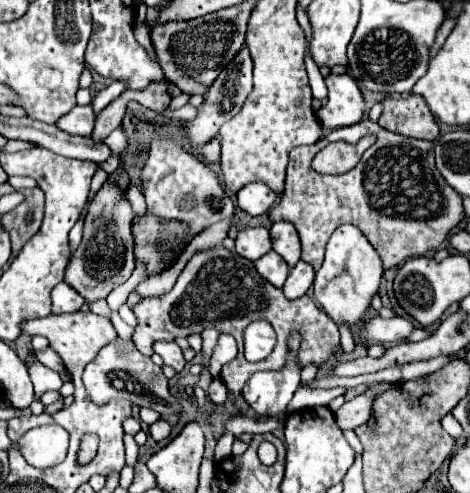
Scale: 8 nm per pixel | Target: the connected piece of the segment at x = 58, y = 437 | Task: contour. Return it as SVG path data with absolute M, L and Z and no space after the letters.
M40 426L28 430L20 440L20 452L34 468L50 468L66 458L68 434L60 426Z

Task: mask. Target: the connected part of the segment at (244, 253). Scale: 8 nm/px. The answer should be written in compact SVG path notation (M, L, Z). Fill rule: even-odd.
M264 226L244 228L236 236L236 252L242 258L248 258L248 260L254 262L254 260L258 260L260 256L264 256L270 250L272 250L272 242L270 242L268 228L264 228Z

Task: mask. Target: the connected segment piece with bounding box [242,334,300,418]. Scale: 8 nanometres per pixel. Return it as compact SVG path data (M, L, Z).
M298 336L290 338L290 356L286 368L278 372L256 372L242 394L258 418L270 418L286 412L288 402L300 386L300 370L296 364Z

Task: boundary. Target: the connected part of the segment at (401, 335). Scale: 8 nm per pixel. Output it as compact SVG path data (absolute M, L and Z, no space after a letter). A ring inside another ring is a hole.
M376 316L368 324L364 324L364 328L358 332L356 342L362 342L366 346L398 344L404 342L412 332L414 332L414 324L404 316L394 316L390 320Z

